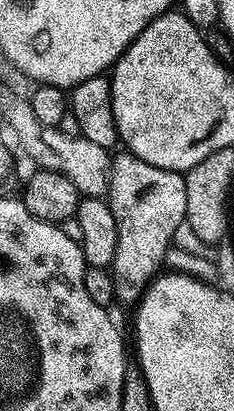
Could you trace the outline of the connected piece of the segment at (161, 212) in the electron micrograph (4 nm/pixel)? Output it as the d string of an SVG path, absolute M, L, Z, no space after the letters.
M127 152L118 153L112 160L113 175L111 188L106 195L108 207L114 212L114 220L118 224L118 248L110 267L116 279L116 293L121 299L137 299L143 293L145 286L157 275L165 261L165 254L173 245L172 237L185 225L186 184L184 174L175 170L163 170L154 164L146 164L146 160L136 158Z

